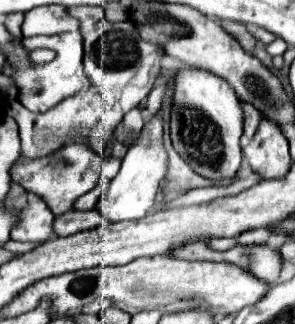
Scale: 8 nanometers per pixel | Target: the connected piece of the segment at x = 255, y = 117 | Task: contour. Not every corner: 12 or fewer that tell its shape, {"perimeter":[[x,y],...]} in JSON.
{"perimeter":[[248,102],[244,110],[244,140],[258,128],[260,112]]}

